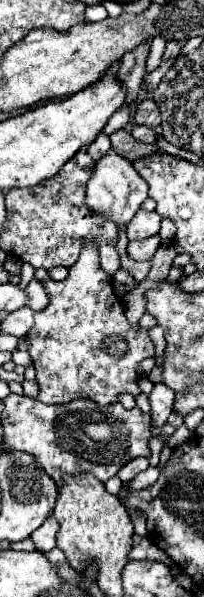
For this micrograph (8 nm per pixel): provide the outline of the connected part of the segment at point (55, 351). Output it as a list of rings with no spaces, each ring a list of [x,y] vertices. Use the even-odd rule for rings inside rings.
[[[86,240],[82,246],[78,262],[68,270],[68,278],[62,282],[54,282],[46,278],[42,282],[50,302],[44,310],[34,312],[34,326],[28,330],[26,338],[30,342],[30,356],[36,368],[36,380],[40,384],[38,400],[46,404],[64,404],[74,398],[88,398],[100,406],[118,402],[118,394],[128,392],[132,396],[140,394],[138,388],[138,364],[144,358],[154,356],[154,344],[148,336],[146,328],[132,330],[124,316],[122,300],[116,296],[112,278],[100,268],[98,244],[96,240]]]

